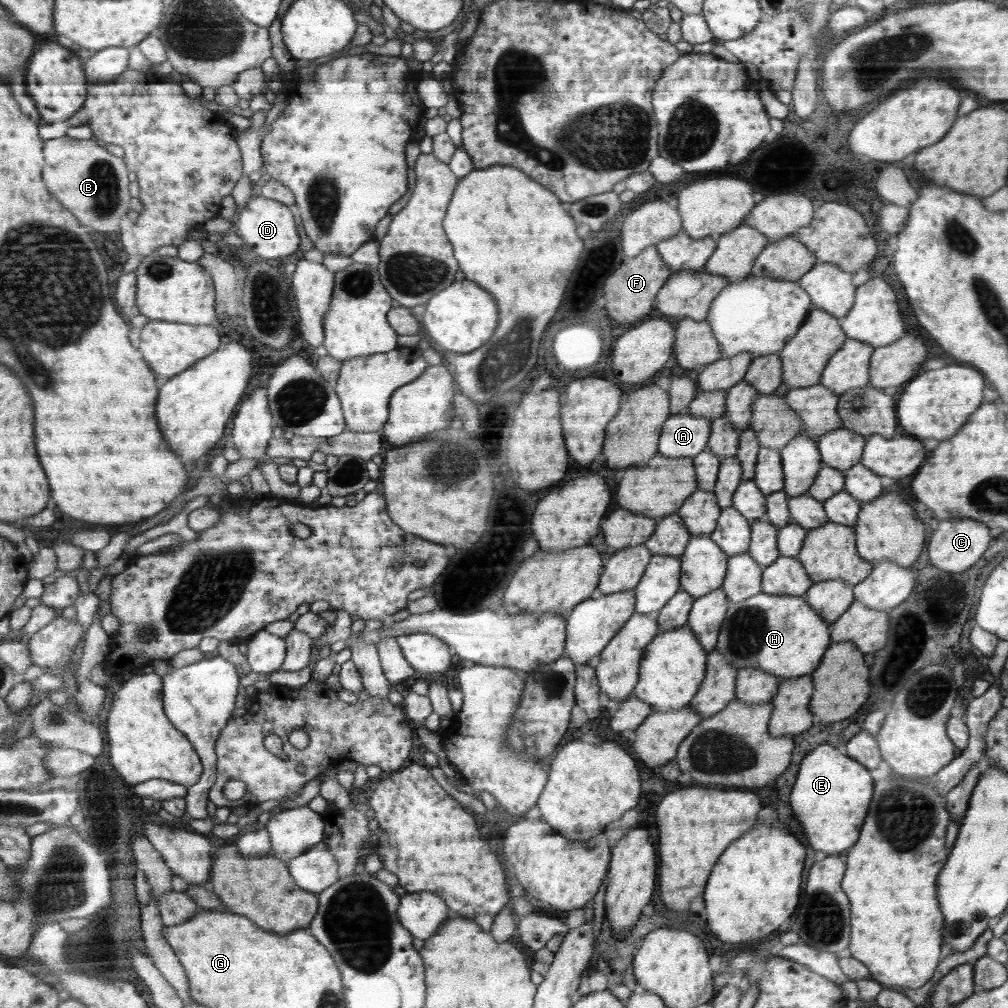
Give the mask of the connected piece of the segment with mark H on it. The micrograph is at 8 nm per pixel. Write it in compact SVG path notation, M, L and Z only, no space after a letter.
M760 592L750 599L736 604L730 604L726 618L723 620L720 631L719 644L715 649L724 654L728 662L736 666L736 669L763 669L764 673L771 673L780 681L792 679L803 675L811 675L823 661L827 649L832 644L830 624L806 602L801 596L776 596Z

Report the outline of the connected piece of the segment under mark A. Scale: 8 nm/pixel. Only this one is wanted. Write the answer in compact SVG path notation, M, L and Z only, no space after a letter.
M688 412L669 416L659 436L658 454L672 459L700 455L710 442L711 422Z

